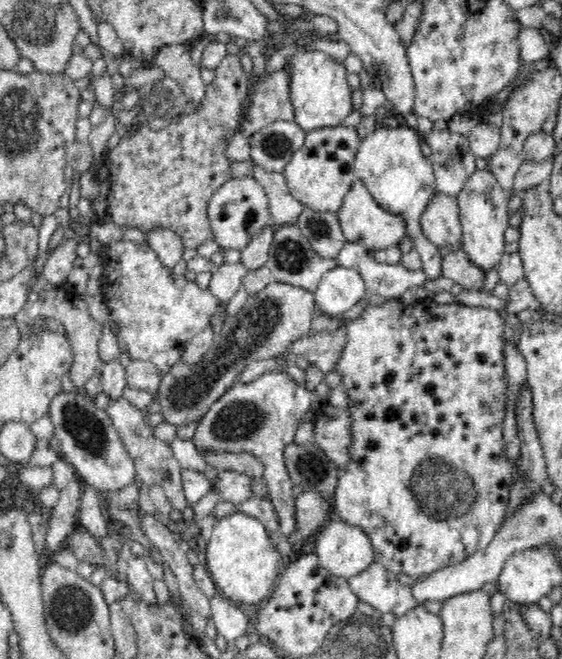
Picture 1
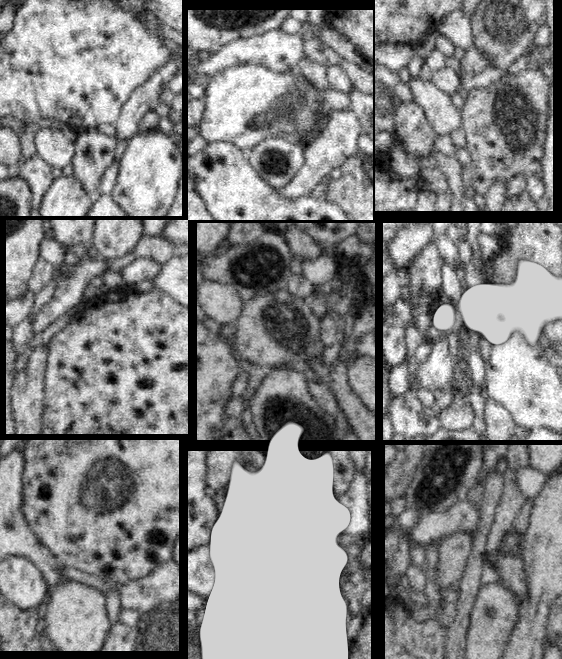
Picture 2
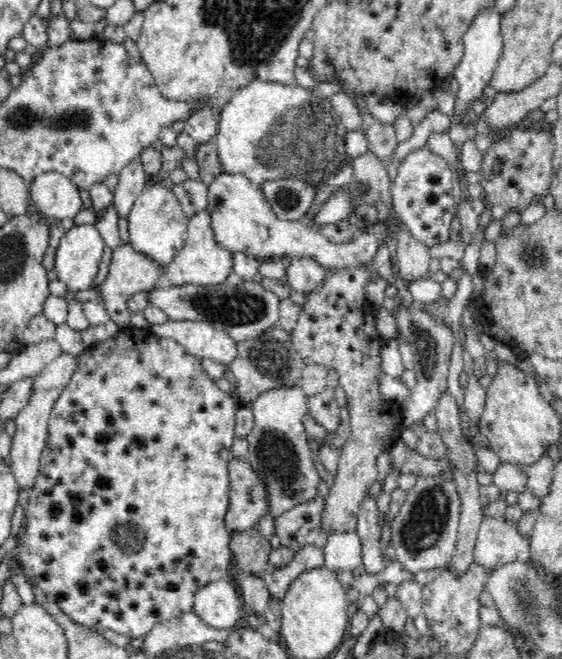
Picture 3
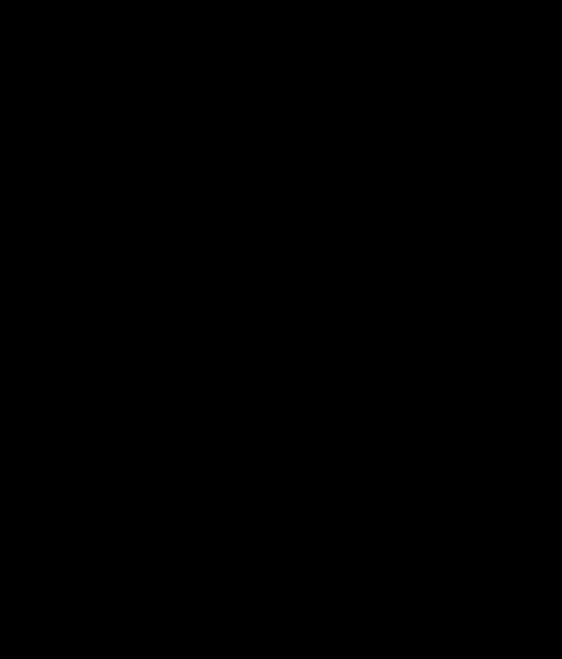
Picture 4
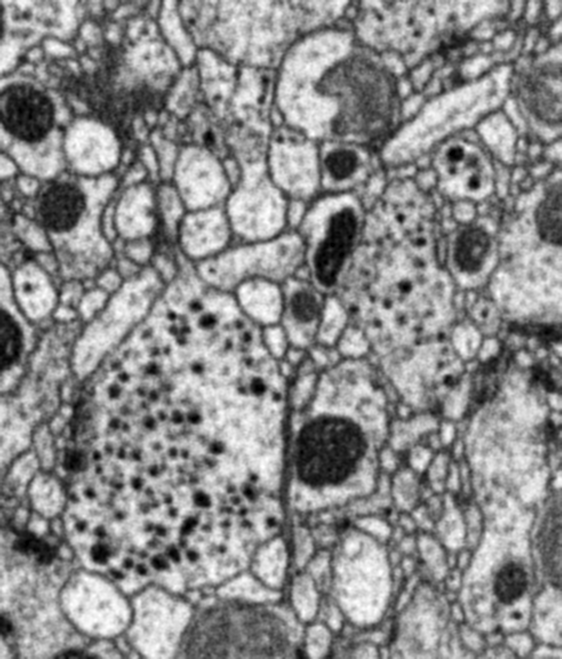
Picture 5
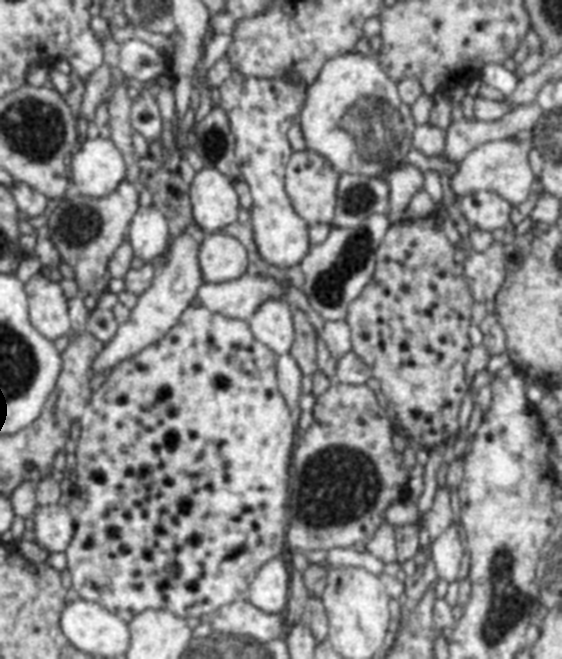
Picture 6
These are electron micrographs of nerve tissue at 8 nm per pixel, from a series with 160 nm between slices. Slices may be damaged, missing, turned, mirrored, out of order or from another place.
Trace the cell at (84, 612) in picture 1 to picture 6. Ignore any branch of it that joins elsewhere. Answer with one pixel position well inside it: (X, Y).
(558, 652)

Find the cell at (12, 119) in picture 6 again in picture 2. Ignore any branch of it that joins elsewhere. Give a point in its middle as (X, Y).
(5, 144)

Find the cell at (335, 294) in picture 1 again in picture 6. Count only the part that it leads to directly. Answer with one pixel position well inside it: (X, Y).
(273, 324)

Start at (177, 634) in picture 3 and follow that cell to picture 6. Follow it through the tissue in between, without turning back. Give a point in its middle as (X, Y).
(242, 618)

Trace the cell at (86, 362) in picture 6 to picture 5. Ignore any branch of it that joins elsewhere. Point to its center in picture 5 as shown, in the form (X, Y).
(6, 425)

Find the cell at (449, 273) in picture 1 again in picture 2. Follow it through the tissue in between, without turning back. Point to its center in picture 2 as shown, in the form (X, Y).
(69, 293)

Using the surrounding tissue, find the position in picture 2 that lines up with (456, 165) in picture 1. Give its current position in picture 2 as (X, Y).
(82, 171)

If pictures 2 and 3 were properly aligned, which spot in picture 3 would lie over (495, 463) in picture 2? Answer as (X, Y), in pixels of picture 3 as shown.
(486, 499)

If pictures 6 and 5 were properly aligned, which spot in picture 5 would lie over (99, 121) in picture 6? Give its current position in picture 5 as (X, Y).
(88, 98)

